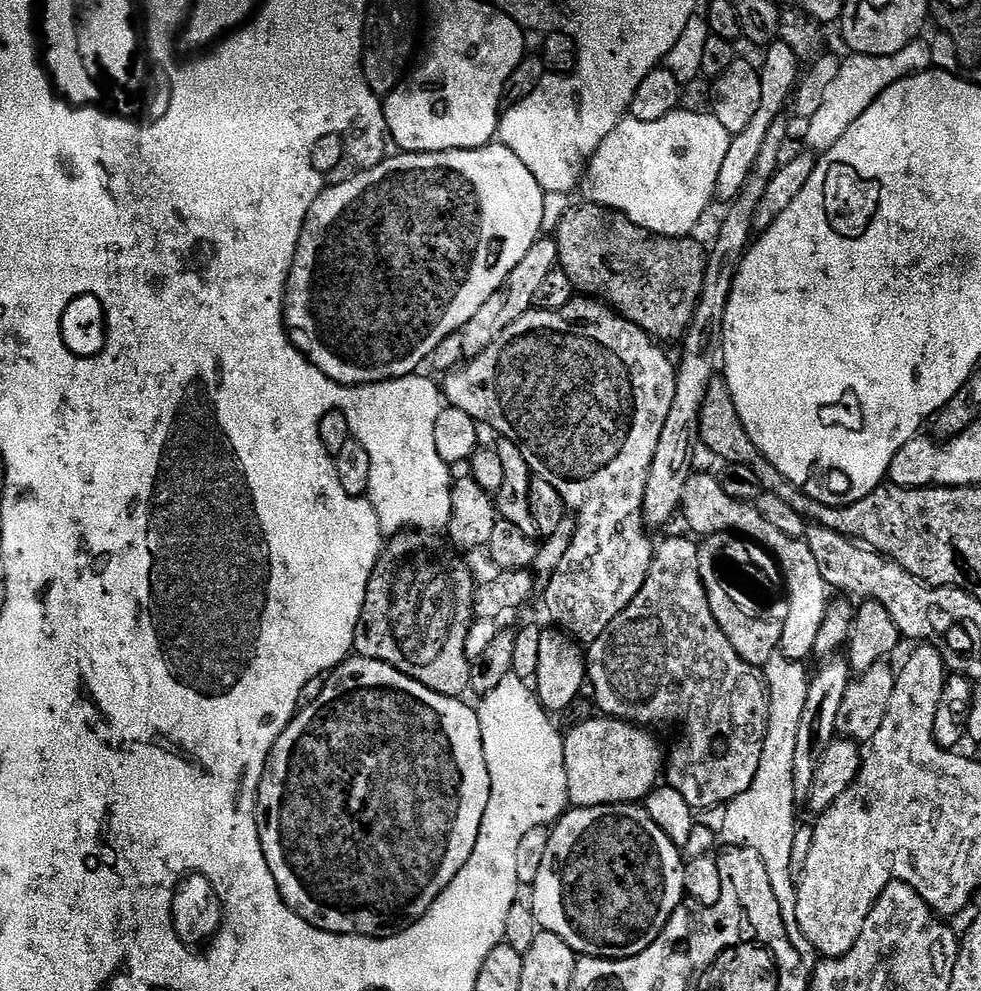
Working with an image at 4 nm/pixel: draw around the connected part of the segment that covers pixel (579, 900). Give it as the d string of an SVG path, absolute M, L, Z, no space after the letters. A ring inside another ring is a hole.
M639 803L630 804L603 804L593 808L573 807L565 811L564 815L556 821L551 829L552 837L546 846L546 858L542 858L542 870L538 870L536 883L531 885L532 899L530 905L532 912L536 916L537 925L543 931L550 934L558 934L568 943L573 952L583 954L584 956L599 956L601 960L625 960L631 956L642 954L654 941L660 937L662 930L670 922L674 910L682 903L685 903L686 893L684 891L684 866L686 863L681 849L676 847L674 842L670 842L668 835L650 818L647 807Z

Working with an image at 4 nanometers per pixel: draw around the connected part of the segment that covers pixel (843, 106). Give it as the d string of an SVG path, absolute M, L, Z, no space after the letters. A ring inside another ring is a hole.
M920 43L907 44L902 50L889 56L849 55L849 60L841 63L840 79L833 82L830 90L826 90L824 111L815 112L810 117L807 147L816 154L827 153L828 149L834 146L834 142L838 142L838 138L842 138L842 134L846 134L846 130L850 130L850 126L854 126L854 122L862 118L865 107L875 102L891 81L929 71L933 67L932 49L927 43Z

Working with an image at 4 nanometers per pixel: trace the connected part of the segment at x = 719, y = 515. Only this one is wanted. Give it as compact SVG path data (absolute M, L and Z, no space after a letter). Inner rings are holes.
M694 474L689 478L684 491L683 516L685 522L697 532L695 533L697 537L707 538L741 532L742 535L765 544L780 559L780 568L784 571L785 582L788 583L786 600L790 607L784 623L779 655L791 660L807 661L807 656L811 657L815 653L818 630L822 630L822 622L827 618L830 607L830 599L828 600L830 587L822 576L822 570L807 541L804 538L787 536L785 532L778 530L778 526L766 522L766 518L762 518L762 514L756 509L755 503L730 498L730 494L722 490L720 481L715 475Z

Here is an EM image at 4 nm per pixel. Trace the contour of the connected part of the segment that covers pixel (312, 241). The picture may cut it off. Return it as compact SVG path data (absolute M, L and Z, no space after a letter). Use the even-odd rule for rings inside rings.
M499 142L490 143L484 148L451 148L448 152L400 152L399 154L392 154L378 166L357 171L356 175L351 176L346 182L341 184L333 183L331 186L325 187L324 191L318 194L314 206L310 206L310 214L302 226L300 245L288 275L286 323L293 344L296 345L299 352L308 357L308 361L311 364L318 370L322 370L322 374L326 374L331 380L339 384L347 384L349 386L382 384L386 380L397 380L403 376L413 375L419 369L416 367L419 364L423 365L427 361L428 356L434 354L434 350L438 350L438 342L442 342L442 338L450 338L450 334L461 331L464 324L470 322L470 318L474 318L474 314L478 314L478 310L482 310L482 306L486 306L486 302L490 302L490 298L504 285L506 278L514 270L514 266L518 266L518 262L522 262L522 258L526 258L530 246L534 246L537 240L541 239L542 232L540 232L540 227L544 224L544 200L546 200L546 194L538 186L534 174L530 174L530 170L526 170L526 166L522 166L522 158L518 158L518 154L514 154L514 150L510 150L506 145Z

